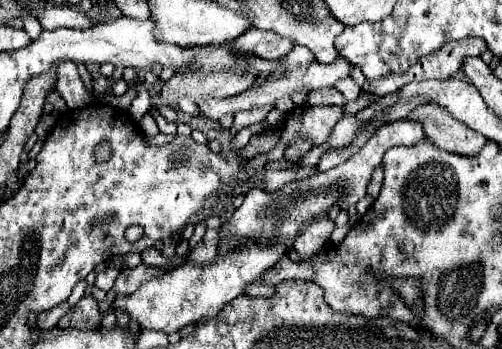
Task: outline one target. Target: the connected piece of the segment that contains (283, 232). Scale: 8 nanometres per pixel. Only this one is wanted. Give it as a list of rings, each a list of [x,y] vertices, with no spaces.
[[[402,119],[402,121],[386,123],[366,141],[366,145],[354,157],[350,157],[346,163],[342,163],[330,171],[316,173],[316,175],[300,179],[300,181],[292,181],[276,193],[252,189],[246,193],[242,207],[236,209],[234,215],[228,219],[228,223],[220,229],[220,239],[226,239],[226,235],[232,235],[238,241],[258,241],[258,243],[274,243],[276,241],[276,243],[284,243],[292,253],[292,245],[298,235],[298,229],[308,219],[324,215],[326,211],[330,211],[332,205],[340,205],[342,209],[356,205],[366,195],[366,187],[372,177],[372,171],[374,171],[374,167],[380,165],[382,155],[386,153],[388,147],[416,145],[422,139],[424,139],[424,131],[418,121]]]

